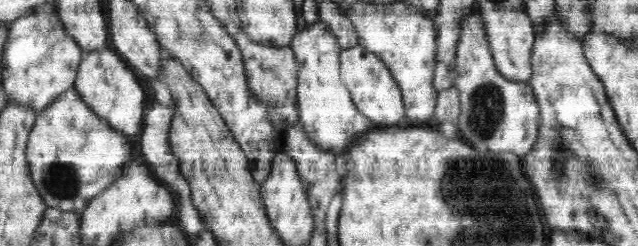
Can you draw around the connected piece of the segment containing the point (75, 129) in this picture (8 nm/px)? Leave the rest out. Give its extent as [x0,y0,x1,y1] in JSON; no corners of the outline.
[26,87,125,213]

